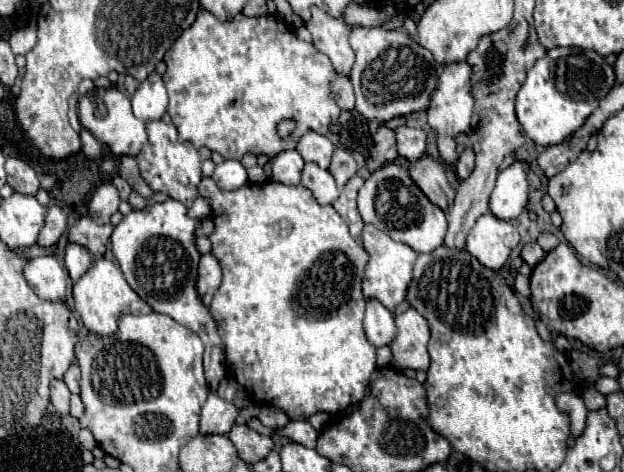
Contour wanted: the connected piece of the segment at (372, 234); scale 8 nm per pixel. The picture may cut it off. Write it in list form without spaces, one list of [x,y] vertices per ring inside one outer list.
[[[372,224],[364,226],[362,244],[370,252],[370,260],[366,264],[366,272],[362,278],[364,298],[380,300],[388,310],[394,310],[406,298],[406,290],[408,290],[410,280],[412,280],[412,266],[414,266],[418,254],[410,246],[406,246],[402,242],[394,242],[388,234],[374,228]]]

